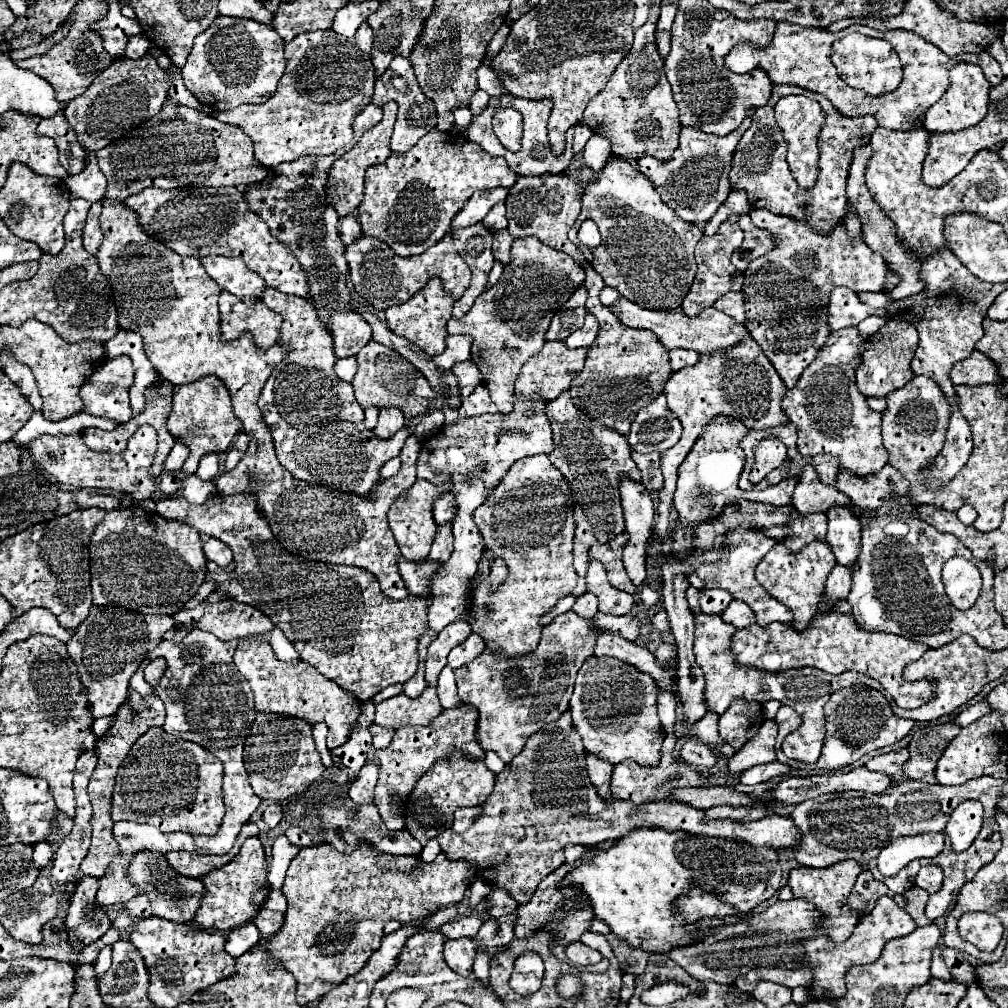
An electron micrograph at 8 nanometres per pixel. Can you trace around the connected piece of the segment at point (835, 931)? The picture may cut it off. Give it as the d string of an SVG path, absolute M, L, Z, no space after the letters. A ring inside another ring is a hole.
M844 860L844 862L838 862L838 864L828 866L828 868L798 866L790 872L788 886L792 888L794 898L808 900L810 904L814 904L822 912L822 920L818 920L820 922L820 932L824 932L834 944L846 942L848 936L852 934L854 926L858 924L858 918L854 916L854 912L850 912L846 908L846 896L850 894L850 888L854 886L854 880L860 872L862 870L858 868L858 864L854 860ZM830 920L832 920L832 924L830 924Z

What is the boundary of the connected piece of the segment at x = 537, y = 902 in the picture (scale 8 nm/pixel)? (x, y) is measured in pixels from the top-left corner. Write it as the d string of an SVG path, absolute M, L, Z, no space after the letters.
M562 864L550 876L546 876L546 880L542 880L542 884L536 888L532 900L518 908L518 922L516 922L516 938L518 936L528 936L530 932L534 932L540 926L550 928L550 932L556 934L556 942L552 944L552 952L562 962L568 960L566 954L564 954L568 942L580 940L580 936L590 928L590 922L594 918L590 902L586 900L586 896L582 896L582 892L578 892L574 888L558 888L558 882L562 880L562 876L570 868L574 868L574 864Z

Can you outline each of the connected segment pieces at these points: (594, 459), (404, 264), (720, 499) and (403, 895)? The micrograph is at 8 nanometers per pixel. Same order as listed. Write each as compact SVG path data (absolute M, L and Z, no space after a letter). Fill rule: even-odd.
M562 392L558 398L548 400L546 404L546 416L552 424L552 432L554 432L554 452L548 456L550 462L568 478L570 488L574 488L574 509L578 510L576 516L576 536L574 536L574 568L578 574L578 586L572 590L572 596L582 596L586 592L584 586L584 574L586 574L586 566L588 566L588 550L592 544L596 542L606 542L612 540L614 536L622 534L622 506L620 506L620 496L618 496L618 476L622 476L622 472L626 472L626 476L630 476L632 480L640 480L640 470L636 468L634 460L630 458L630 444L626 442L626 438L622 434L618 434L612 428L606 428L602 424L598 424L596 420L590 420L586 414L582 414L570 400L568 392Z
M362 234L350 246L346 246L346 260L350 266L350 280L354 284L354 292L376 310L386 310L390 306L406 302L422 284L426 284L428 276L440 276L444 282L444 288L454 298L460 298L466 286L470 284L470 268L454 250L450 234L438 240L424 254L410 256L410 258L396 256L386 242L374 236Z
M714 416L710 424L706 424L702 436L694 442L690 454L684 458L682 468L678 472L678 488L674 492L674 508L678 510L676 534L672 552L678 556L686 556L692 552L692 526L698 520L714 518L722 512L724 504L730 500L750 498L748 490L740 490L738 478L746 462L746 454L740 446L740 440L748 434L748 428L740 420L732 420L732 416ZM716 496L716 500L712 500Z
M368 840L358 842L352 852L338 852L332 844L320 844L302 848L290 862L282 892L288 900L284 924L278 932L268 936L264 950L270 966L284 966L298 982L298 1004L306 1006L312 1000L322 998L334 984L340 984L346 976L356 974L366 960L378 950L382 940L382 928L388 920L400 920L402 924L418 922L430 914L458 904L464 898L468 880L476 876L476 862L450 860L444 852L434 862L424 862L418 856L392 856L378 852Z

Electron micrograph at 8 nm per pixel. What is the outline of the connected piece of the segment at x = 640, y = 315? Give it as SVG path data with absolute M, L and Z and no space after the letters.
M622 298L618 300L618 308L614 310L614 314L632 328L644 328L644 330L652 330L658 340L664 344L666 350L672 348L690 348L696 350L700 354L716 354L716 352L724 352L728 348L734 348L736 344L740 344L746 336L748 330L744 324L734 324L734 320L722 312L718 312L716 308L704 308L698 316L690 318L686 314L680 312L668 312L668 310L646 310L636 306L634 302Z

